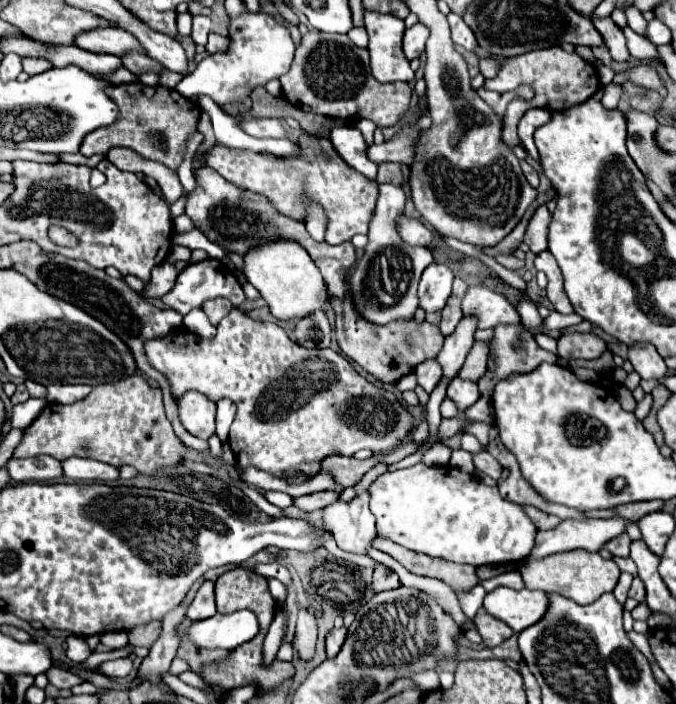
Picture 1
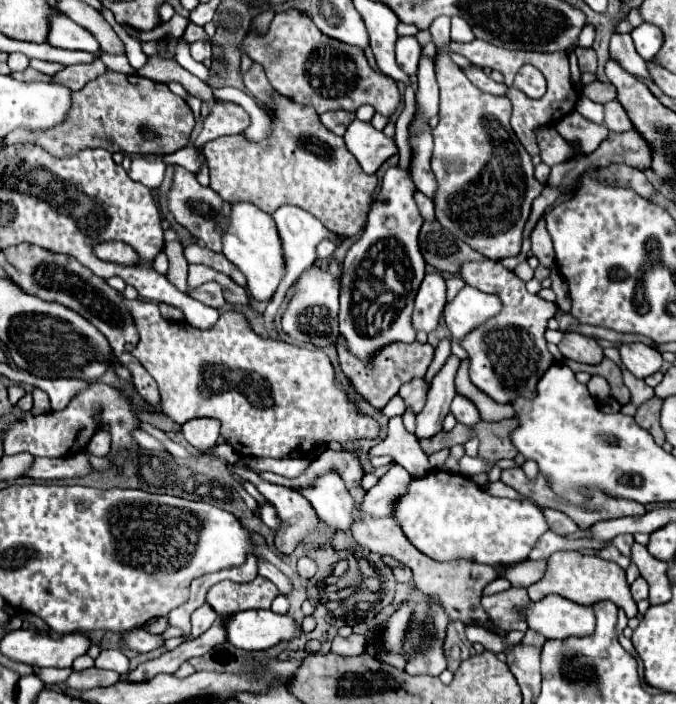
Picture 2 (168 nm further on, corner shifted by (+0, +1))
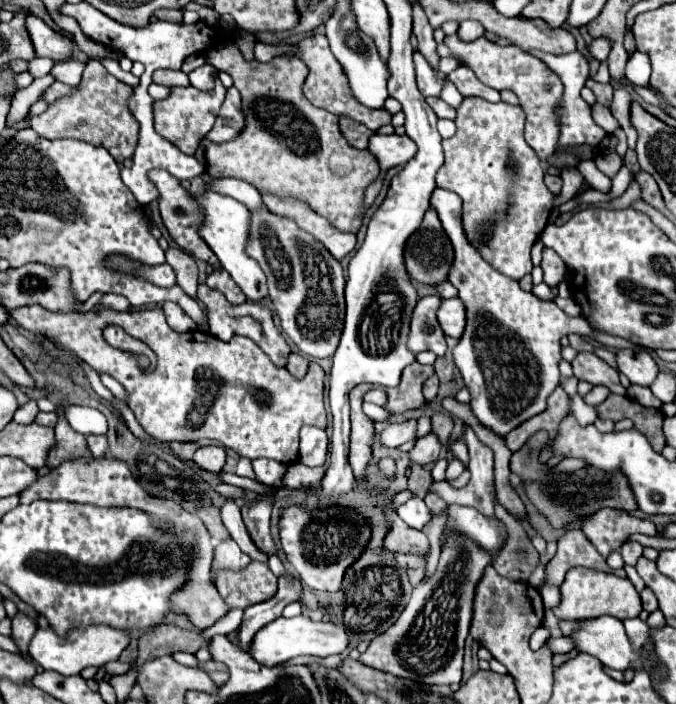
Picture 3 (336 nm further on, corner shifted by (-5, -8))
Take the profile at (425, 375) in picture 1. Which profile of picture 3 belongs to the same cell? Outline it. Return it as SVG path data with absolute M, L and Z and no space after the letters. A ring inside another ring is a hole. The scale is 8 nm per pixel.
M410 418L402 424L388 424L388 428L380 434L380 442L384 446L402 446L404 442L416 440L416 418Z

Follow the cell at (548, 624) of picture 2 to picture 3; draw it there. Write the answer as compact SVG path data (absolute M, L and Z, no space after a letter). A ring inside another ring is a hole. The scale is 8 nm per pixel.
M598 616L598 618L590 618L590 620L578 620L576 622L578 628L570 634L570 638L576 644L576 650L586 652L596 656L604 666L614 668L614 670L626 670L626 668L634 668L634 670L646 670L642 664L642 652L640 648L634 650L628 642L628 636L624 632L624 626L620 620L612 618L612 616Z

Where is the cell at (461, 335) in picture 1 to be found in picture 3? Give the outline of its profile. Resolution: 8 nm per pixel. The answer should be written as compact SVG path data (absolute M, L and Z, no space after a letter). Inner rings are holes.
M428 432L426 436L418 438L416 440L416 446L410 450L410 460L412 462L418 462L418 464L430 464L430 462L436 462L438 456L440 456L440 440L434 432Z

